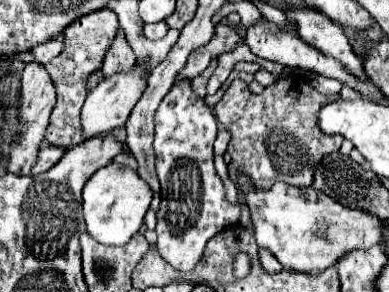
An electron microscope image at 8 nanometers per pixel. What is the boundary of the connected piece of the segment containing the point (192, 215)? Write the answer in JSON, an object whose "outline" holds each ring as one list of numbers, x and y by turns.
{"outline":[[180,81,172,85,168,95,162,99,158,111,156,111,156,139,154,139,154,151,156,151,156,173,160,179,162,189,162,201,156,213,156,247,160,255,178,271,192,271,198,263,204,245,210,237,214,237,218,231,222,231,228,223,238,223,240,219,240,203,230,203,226,199,224,183,218,177,212,161,212,145,216,139,216,117,210,111,210,107,192,93,188,81]]}

